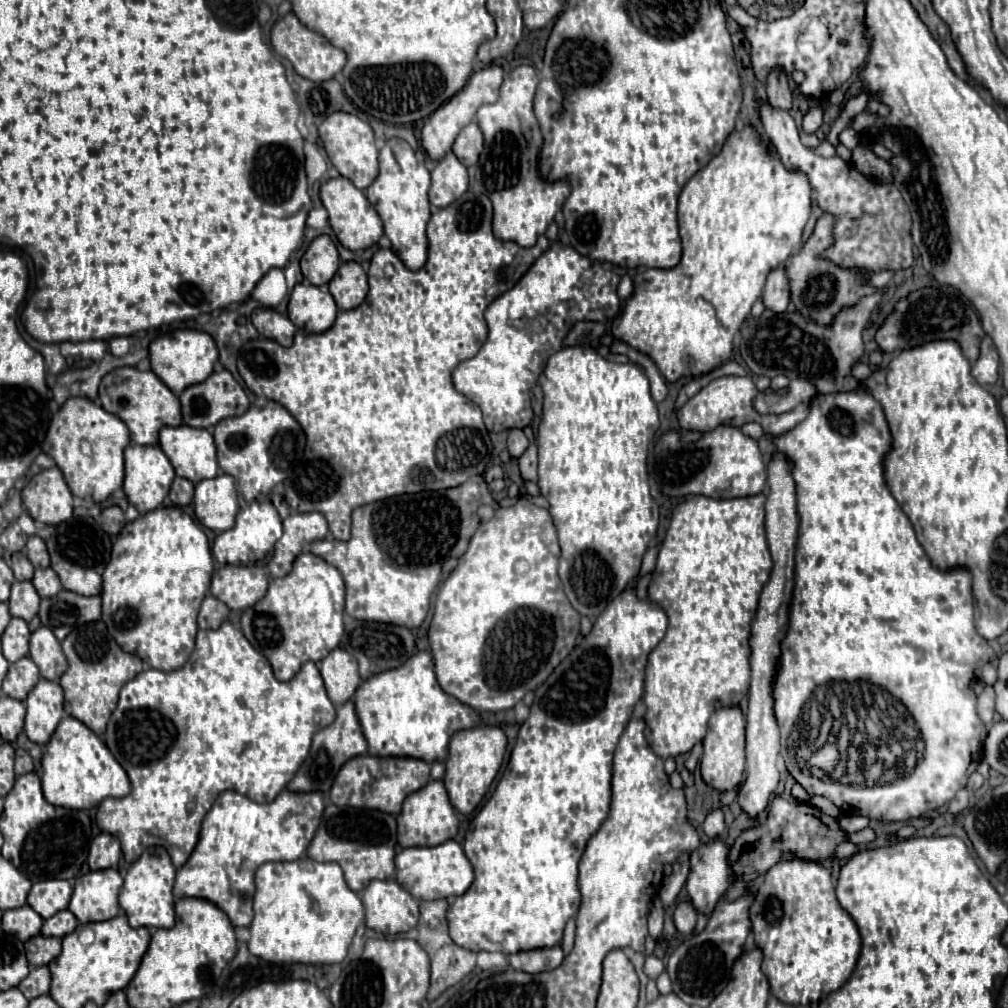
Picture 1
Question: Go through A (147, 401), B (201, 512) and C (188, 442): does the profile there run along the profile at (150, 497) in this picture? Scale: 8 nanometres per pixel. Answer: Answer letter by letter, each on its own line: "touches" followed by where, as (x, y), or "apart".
A: touches (145, 444)
B: apart
C: touches (168, 458)

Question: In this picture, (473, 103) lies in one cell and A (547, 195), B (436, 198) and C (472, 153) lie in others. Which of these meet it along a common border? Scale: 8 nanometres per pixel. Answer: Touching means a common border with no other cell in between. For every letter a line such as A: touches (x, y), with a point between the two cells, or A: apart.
A: touches (495, 100)
B: touches (442, 157)
C: touches (459, 132)

